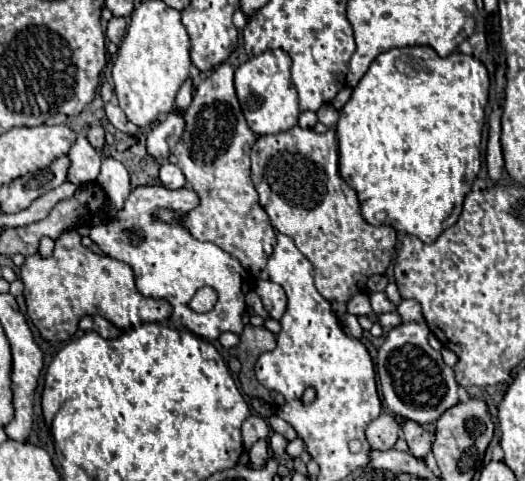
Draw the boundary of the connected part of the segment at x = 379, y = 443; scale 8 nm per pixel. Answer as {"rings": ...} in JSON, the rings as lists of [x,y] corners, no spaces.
{"rings":[[[381,413],[375,421],[371,421],[367,425],[367,441],[371,445],[371,449],[379,449],[379,451],[387,451],[395,445],[397,435],[399,435],[399,423],[395,421],[393,415],[389,413]]]}

